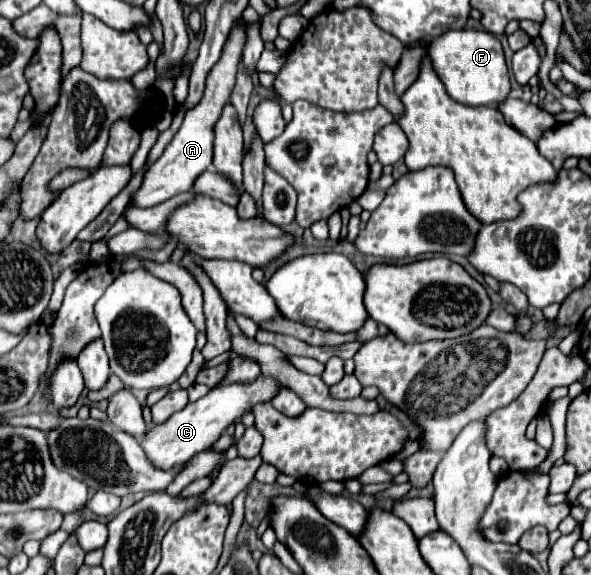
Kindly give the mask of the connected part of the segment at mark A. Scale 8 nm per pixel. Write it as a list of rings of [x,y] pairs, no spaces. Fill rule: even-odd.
[[[239,18],[233,24],[233,28],[229,32],[229,38],[227,38],[227,42],[223,46],[223,52],[221,52],[219,62],[207,74],[205,92],[203,92],[201,102],[185,114],[185,120],[183,120],[181,128],[177,130],[177,134],[173,136],[171,144],[165,148],[165,152],[161,154],[161,158],[149,168],[149,172],[143,178],[143,184],[141,184],[139,192],[131,196],[137,208],[149,208],[149,206],[155,206],[159,202],[169,200],[175,194],[181,194],[181,192],[191,190],[195,178],[203,170],[207,170],[209,164],[213,162],[215,120],[223,112],[223,106],[227,102],[231,102],[231,92],[233,92],[233,86],[235,86],[235,78],[237,78],[241,54],[243,54],[245,44],[247,44],[247,24],[249,22],[245,22],[243,18]]]

